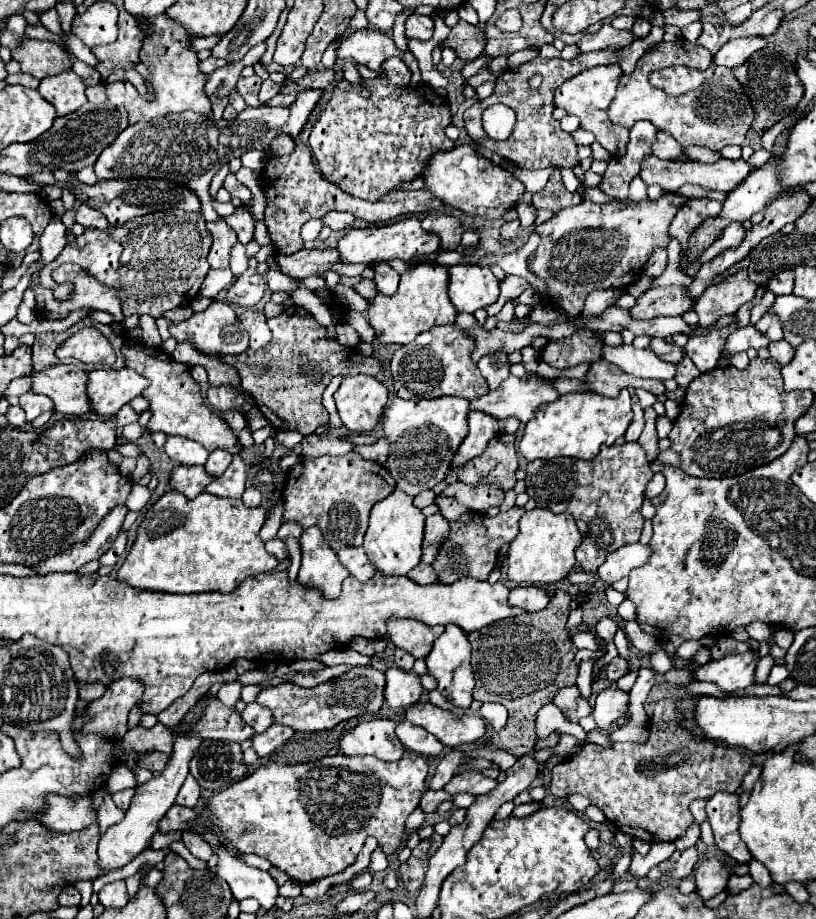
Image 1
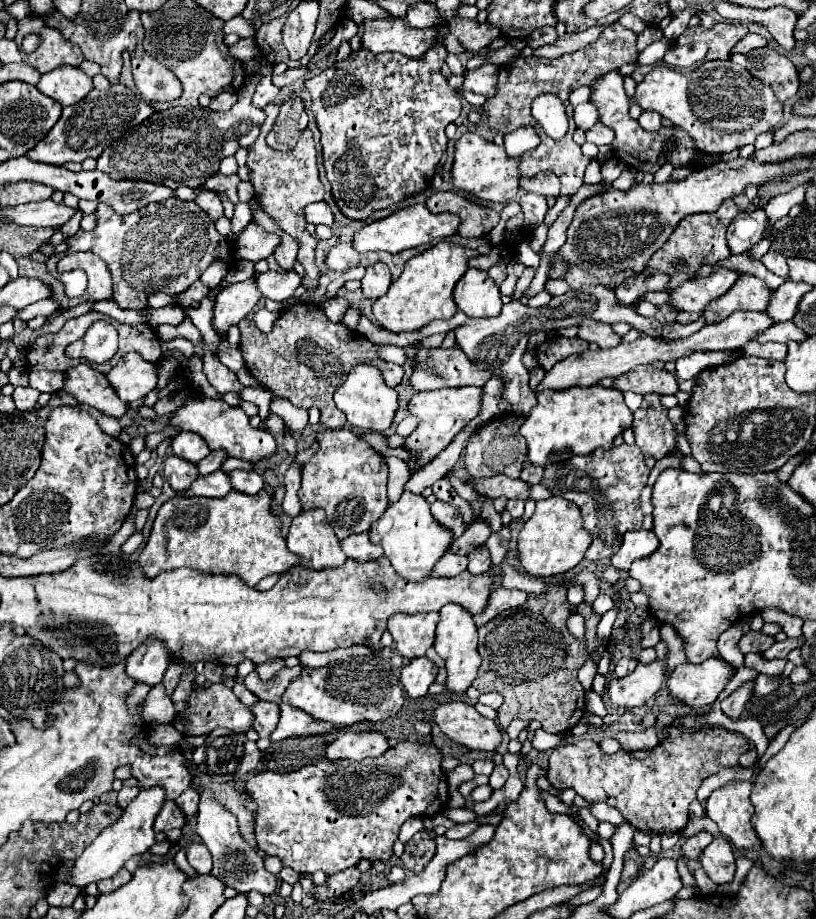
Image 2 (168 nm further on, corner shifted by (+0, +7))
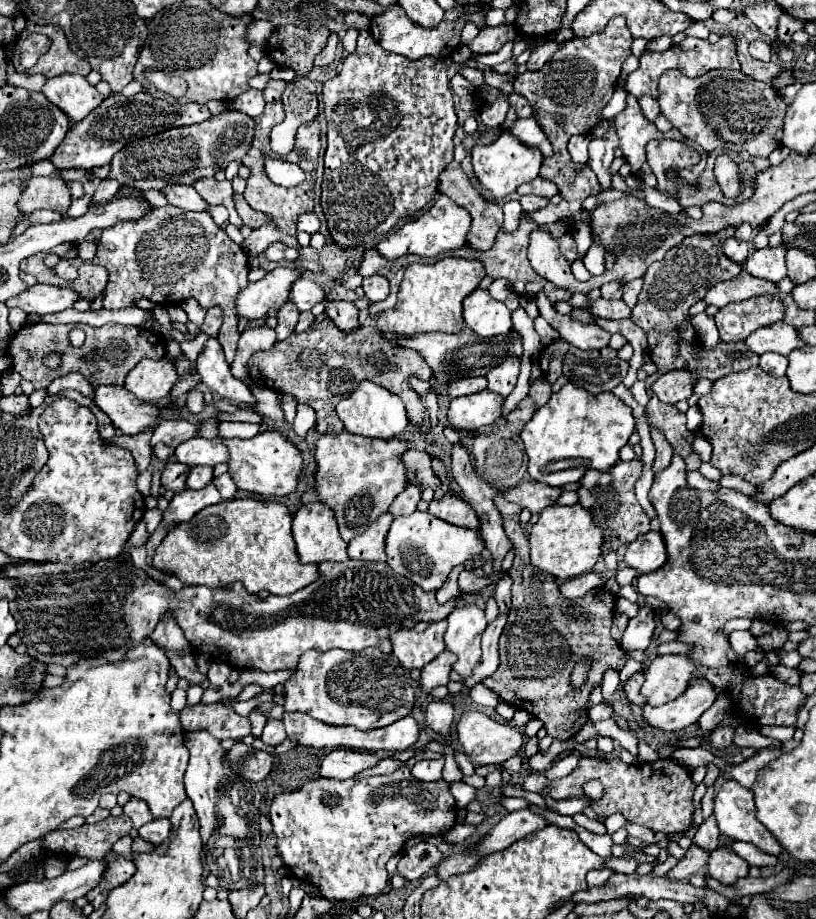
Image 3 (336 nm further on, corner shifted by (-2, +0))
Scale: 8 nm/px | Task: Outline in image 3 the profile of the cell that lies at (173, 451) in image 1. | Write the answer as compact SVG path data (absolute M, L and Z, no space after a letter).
M221 437L189 439L175 449L175 457L189 467L195 467L195 465L215 467L217 463L227 463L229 461L229 453L227 453L227 447L225 447Z

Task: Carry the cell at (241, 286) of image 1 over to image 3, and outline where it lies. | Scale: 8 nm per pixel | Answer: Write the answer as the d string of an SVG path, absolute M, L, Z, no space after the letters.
M299 279L293 289L291 289L291 301L301 309L301 311L311 311L313 305L327 301L327 293L323 285L317 285L311 279Z

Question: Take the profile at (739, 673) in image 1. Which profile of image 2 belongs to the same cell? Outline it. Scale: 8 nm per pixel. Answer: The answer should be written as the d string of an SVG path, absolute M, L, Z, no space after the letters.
M707 658L701 664L681 664L677 666L669 678L667 686L671 694L683 704L703 708L717 700L723 688L733 678L735 668L723 658Z

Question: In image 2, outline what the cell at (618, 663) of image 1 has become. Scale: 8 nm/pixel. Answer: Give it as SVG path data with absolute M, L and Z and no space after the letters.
M625 656L625 658L619 658L619 660L615 662L613 670L615 670L615 676L617 676L617 678L621 678L621 676L625 676L625 674L633 672L633 670L635 670L635 666L637 666L637 660L635 660L635 658L631 658L631 656Z

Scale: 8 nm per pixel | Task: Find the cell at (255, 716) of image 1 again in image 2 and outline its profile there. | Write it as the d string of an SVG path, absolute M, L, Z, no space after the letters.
M257 700L253 706L251 706L251 712L255 716L255 722L253 722L253 728L257 730L257 734L261 738L269 736L277 722L279 722L279 704L275 702L265 702L265 700Z

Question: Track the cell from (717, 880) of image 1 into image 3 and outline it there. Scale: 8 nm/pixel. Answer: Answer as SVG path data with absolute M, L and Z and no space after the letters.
M721 847L711 853L707 871L723 885L731 885L733 881L749 875L749 863L741 859L731 847Z

